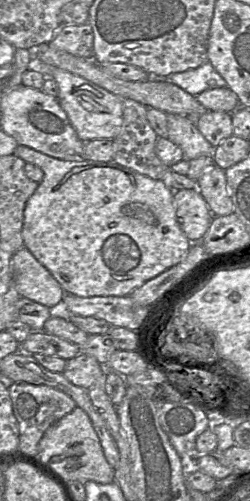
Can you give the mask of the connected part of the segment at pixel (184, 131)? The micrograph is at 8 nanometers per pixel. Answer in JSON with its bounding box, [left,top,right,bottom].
[167,114,214,160]

